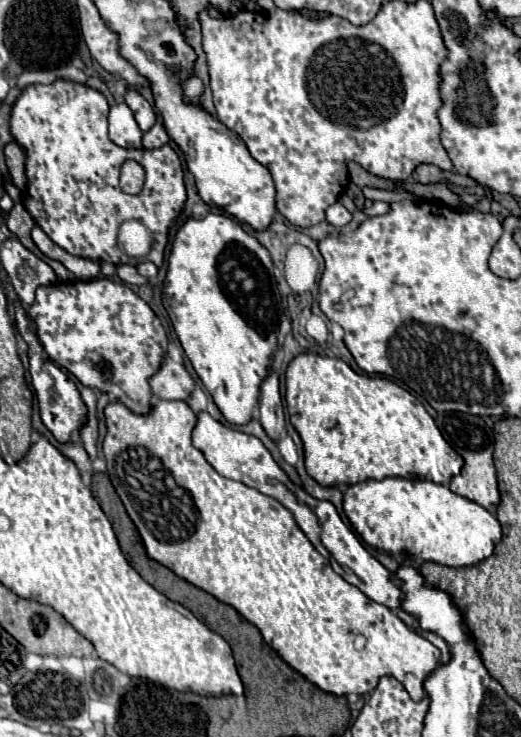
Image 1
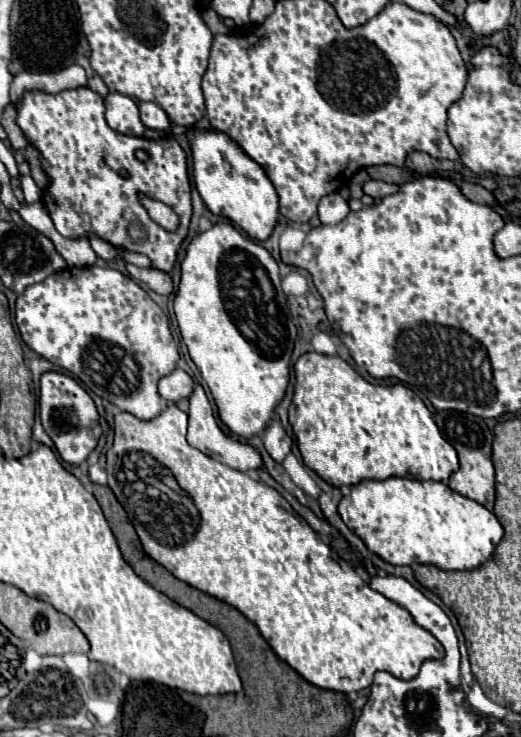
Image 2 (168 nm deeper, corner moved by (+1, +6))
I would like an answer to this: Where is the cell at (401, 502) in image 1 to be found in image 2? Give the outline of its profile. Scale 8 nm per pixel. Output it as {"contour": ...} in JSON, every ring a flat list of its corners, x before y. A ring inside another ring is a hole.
{"contour":[[388,478,388,480,362,480,352,486,350,496,344,496,338,504,338,514,344,524,366,544,366,548,378,554,384,562,394,566,410,566,414,562,436,566,440,570,474,570,482,566,494,552,504,530,496,516,482,504,456,494,442,482,414,480,414,478]]}

